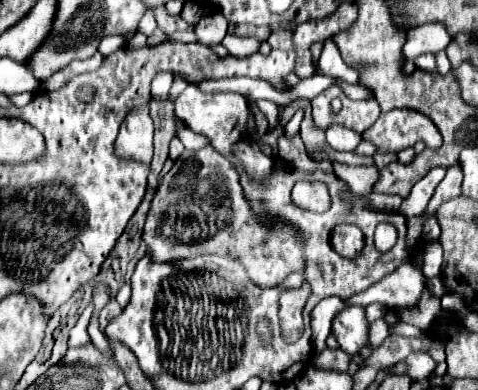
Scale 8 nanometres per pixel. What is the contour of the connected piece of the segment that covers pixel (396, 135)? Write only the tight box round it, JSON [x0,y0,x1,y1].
[363,109,441,151]

